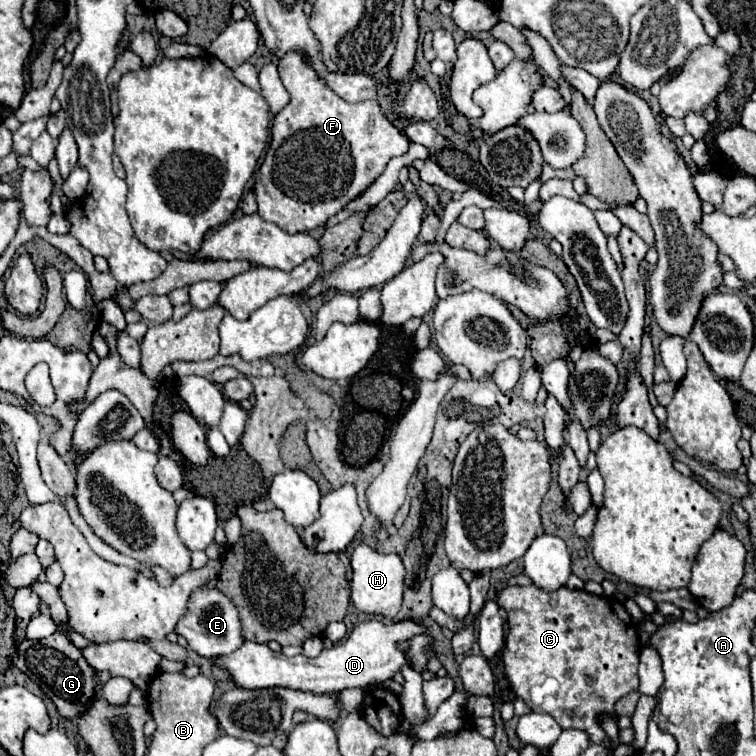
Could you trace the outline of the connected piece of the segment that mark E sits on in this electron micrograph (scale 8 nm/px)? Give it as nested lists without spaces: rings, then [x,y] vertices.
[[[202,586],[196,592],[192,592],[188,600],[188,612],[178,620],[176,632],[188,640],[188,646],[198,656],[204,656],[210,660],[216,656],[228,656],[236,652],[240,644],[244,644],[236,606],[232,604],[232,600],[228,600],[228,596],[224,596],[224,592],[220,592],[218,588],[208,588],[208,586]]]

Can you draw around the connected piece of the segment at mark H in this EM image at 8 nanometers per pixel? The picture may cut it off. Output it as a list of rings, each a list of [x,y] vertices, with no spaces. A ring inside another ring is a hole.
[[[360,544],[350,558],[350,564],[354,574],[350,583],[351,600],[364,614],[378,614],[388,620],[392,620],[400,606],[402,606],[403,593],[405,590],[404,564],[398,554],[380,554],[372,550],[368,544]]]

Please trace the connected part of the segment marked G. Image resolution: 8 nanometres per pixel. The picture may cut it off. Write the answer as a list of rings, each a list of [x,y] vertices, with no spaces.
[[[54,632],[44,640],[22,640],[18,644],[18,656],[14,664],[42,688],[42,692],[56,704],[62,718],[80,718],[84,712],[88,712],[90,704],[98,696],[98,672],[84,660],[82,652],[60,632]]]

